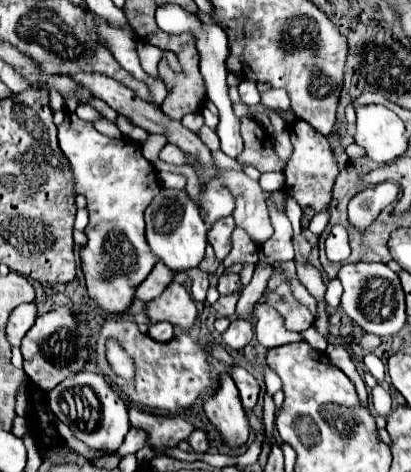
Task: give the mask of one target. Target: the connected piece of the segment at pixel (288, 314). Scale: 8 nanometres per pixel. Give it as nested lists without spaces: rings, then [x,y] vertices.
[[[273,270],[273,276],[267,286],[267,304],[283,316],[287,330],[303,332],[315,322],[315,316],[293,298],[291,286],[289,282],[285,282],[281,270]]]

